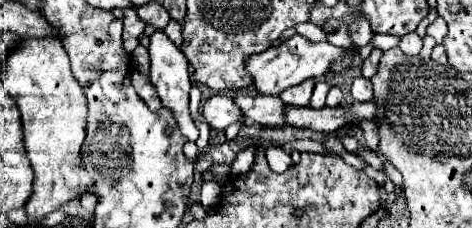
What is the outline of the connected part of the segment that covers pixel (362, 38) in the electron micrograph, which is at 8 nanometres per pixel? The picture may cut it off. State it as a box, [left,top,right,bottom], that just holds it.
[349,17,373,47]

